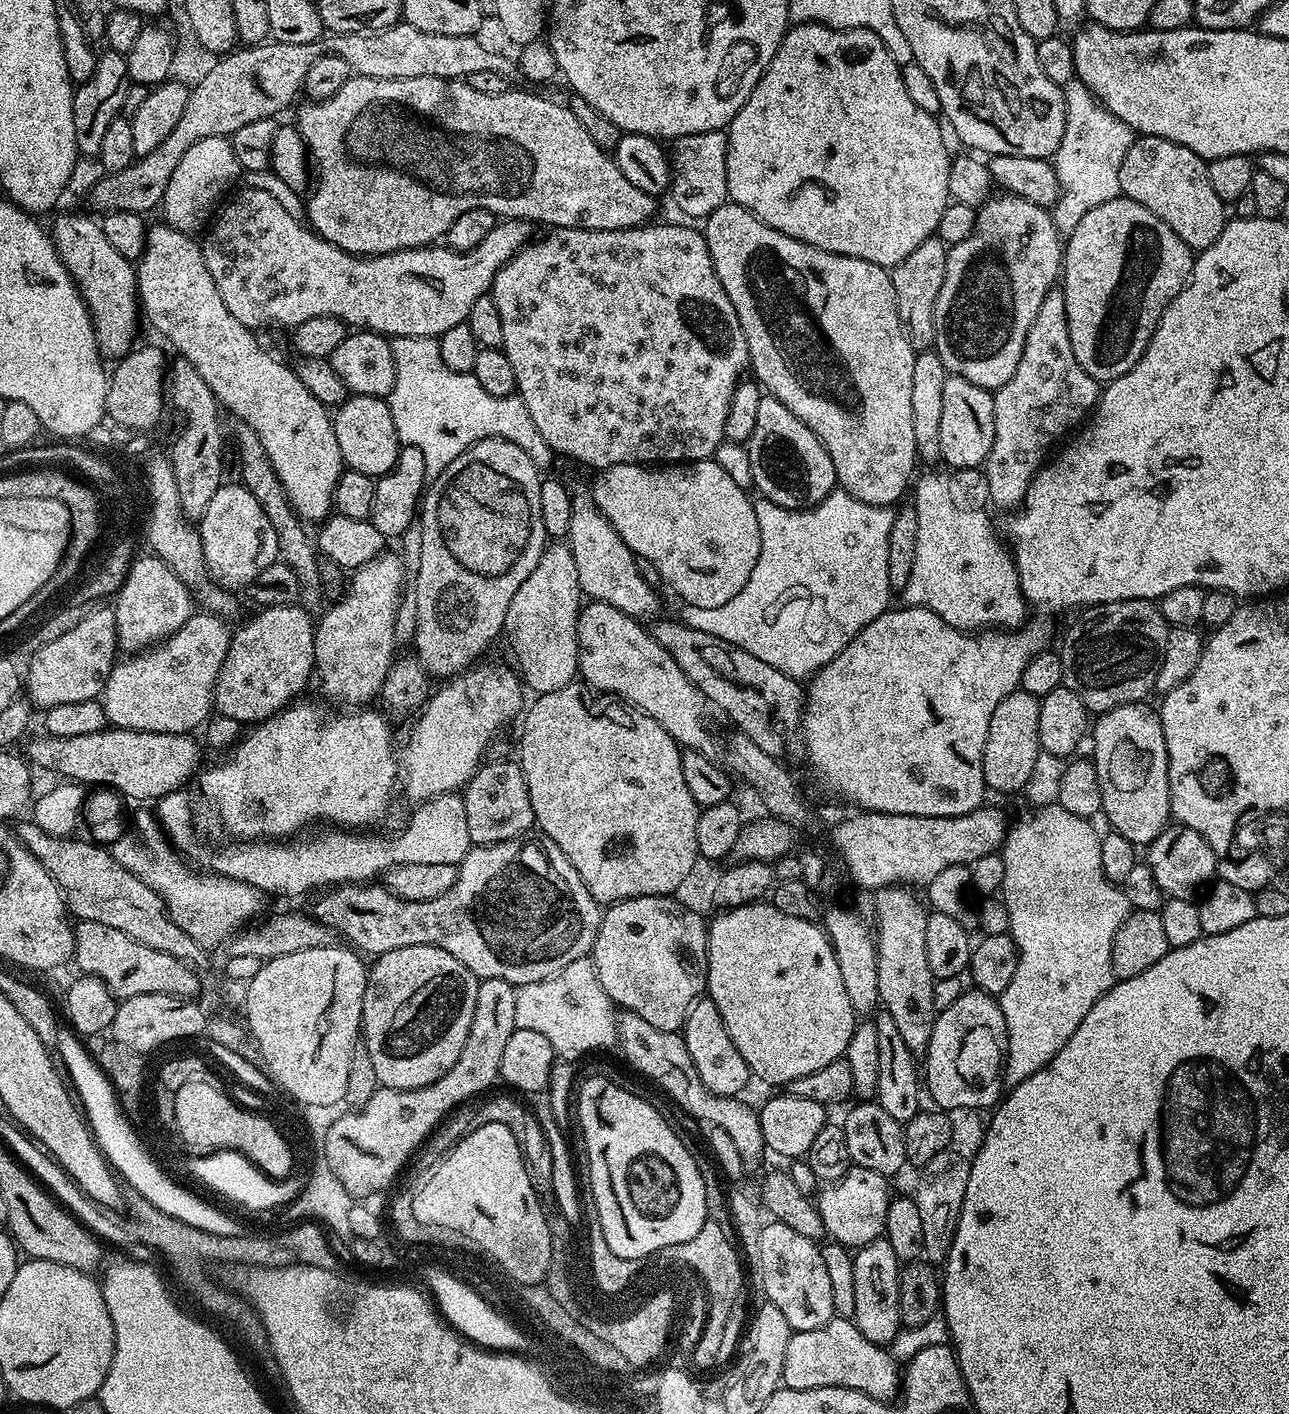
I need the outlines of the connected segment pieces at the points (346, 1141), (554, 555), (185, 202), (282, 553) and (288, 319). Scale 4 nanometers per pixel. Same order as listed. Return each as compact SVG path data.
M502 978L480 980L478 998L474 1002L474 1022L470 1022L466 1046L462 1046L458 1062L454 1062L438 1082L414 1090L380 1086L366 1103L337 1115L334 1126L327 1131L328 1152L322 1160L349 1197L364 1198L360 1196L382 1191L403 1170L412 1151L439 1126L440 1119L451 1108L466 1103L471 1096L486 1091L500 1080L502 1050L506 1050L510 1034L517 1030L515 997L514 985Z
M549 543L540 555L537 566L530 572L529 578L519 586L510 600L504 619L504 638L507 638L510 650L518 664L517 673L521 683L535 695L554 693L573 683L578 674L576 624L582 607L582 593L577 582L574 556L565 543Z
M210 136L197 141L186 150L186 154L182 154L182 162L178 162L178 166L174 166L174 174L170 174L162 201L163 223L180 232L196 234L200 227L203 229L213 219L218 208L216 199L235 182L236 175L241 175L241 172L238 158L234 158L231 139Z
M237 425L236 428L236 452L238 454L241 476L239 476L239 479L245 488L254 495L254 498L257 499L258 506L261 506L262 510L265 511L265 515L270 521L270 526L273 527L277 535L279 559L283 563L289 564L300 580L300 599L298 601L300 607L304 608L309 614L319 613L322 608L320 599L323 598L324 592L315 584L318 552L310 539L310 532L308 536L307 530L304 529L307 527L305 527L290 506L289 500L286 498L285 488L274 472L273 466L270 465L270 460L266 457L266 452L262 449L258 436L244 425Z
M251 186L245 187L245 189L245 192L238 193L225 208L223 205L215 213L214 219L207 229L207 232L209 231L208 237L202 240L202 247L204 249L206 270L210 270L210 278L214 278L214 286L218 286L218 294L222 294L222 302L226 302L226 310L230 310L230 314L234 314L234 318L238 318L238 322L242 322L242 326L253 330L261 330L260 328L266 327L267 324L276 323L295 326L306 322L306 318L311 316L333 316L343 320L345 324L353 329L379 332L381 336L389 338L394 336L434 336L439 338L443 332L450 330L450 326L458 326L467 321L470 306L474 306L474 302L478 298L491 293L492 283L498 274L498 270L502 268L506 261L513 260L520 253L521 248L529 243L534 236L534 233L532 233L534 228L529 221L504 218L496 223L494 230L490 230L490 234L486 234L486 238L482 238L482 242L478 242L478 246L474 246L468 252L455 252L453 248L447 246L425 246L422 248L407 248L401 252L383 252L381 256L362 256L344 252L338 246L334 246L316 235L311 227L305 226L303 223L300 225L301 221L297 217L291 216L286 210L286 206L282 206L282 202L278 202L278 198L274 198L266 190Z

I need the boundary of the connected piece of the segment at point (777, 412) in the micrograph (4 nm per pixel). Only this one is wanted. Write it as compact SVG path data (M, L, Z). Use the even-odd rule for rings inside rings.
M764 394L760 397L758 402L758 418L754 422L754 434L750 434L746 447L750 454L750 470L752 471L752 482L755 491L760 491L759 495L763 499L774 502L778 506L783 508L812 508L818 502L826 499L837 487L834 462L830 462L830 454L826 454L826 446L822 446L818 434L814 434L814 430L810 430L810 426L806 426L806 422L802 422L802 418L794 418L794 414L790 414L790 410L786 410L786 406L782 406L782 402L778 402L770 395Z

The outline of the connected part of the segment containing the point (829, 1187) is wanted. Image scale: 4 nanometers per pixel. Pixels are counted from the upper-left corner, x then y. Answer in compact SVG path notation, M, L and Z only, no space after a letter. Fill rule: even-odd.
M855 1166L849 1167L841 1180L825 1183L820 1196L815 1197L825 1233L835 1243L843 1244L849 1250L864 1248L870 1242L881 1239L886 1226L886 1210L890 1210L890 1202L894 1198L894 1192L888 1189L888 1184L889 1177Z

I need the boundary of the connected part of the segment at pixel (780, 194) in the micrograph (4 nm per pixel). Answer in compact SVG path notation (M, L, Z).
M796 24L789 27L770 66L754 86L750 98L746 98L742 110L738 110L738 114L726 129L726 182L731 203L740 204L746 210L750 210L766 226L818 250L850 258L862 258L889 270L895 268L902 262L902 258L908 257L921 242L926 242L926 238L934 235L938 218L942 218L942 210L946 210L950 202L948 183L952 165L948 148L944 145L941 121L926 114L926 110L921 110L906 95L900 69L901 65L894 62L882 38L878 38L878 34L874 34L869 28L829 28L826 24Z

